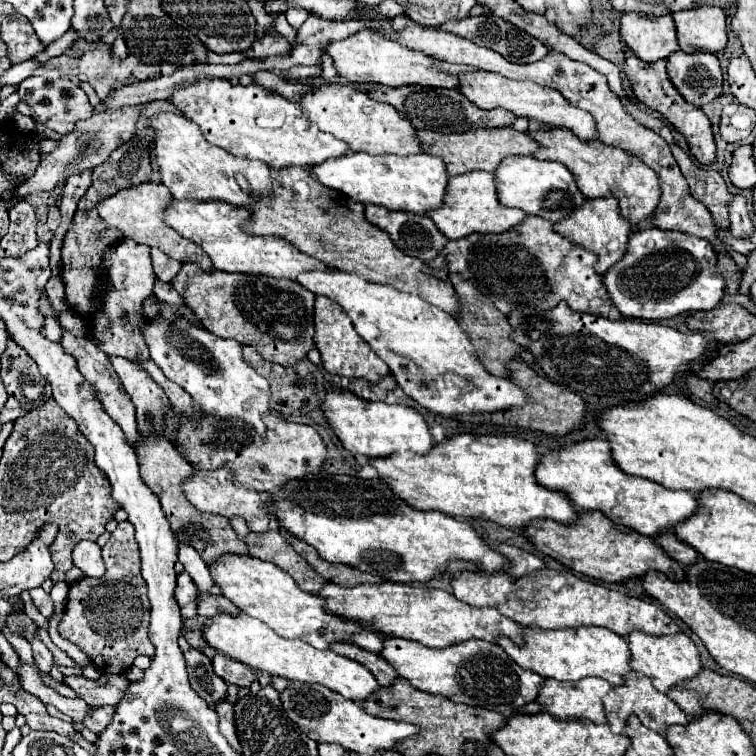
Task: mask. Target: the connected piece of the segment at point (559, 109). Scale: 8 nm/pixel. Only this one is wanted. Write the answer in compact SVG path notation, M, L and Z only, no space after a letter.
M487 71L459 73L457 77L459 77L457 91L481 109L503 107L503 109L515 113L517 117L537 119L547 127L565 127L565 129L571 129L583 141L595 141L595 121L591 119L591 115L587 111L567 103L567 99L563 99L563 95L559 95L559 91L555 91L555 89L541 87L533 81L515 81L515 79L509 79L509 77L503 77L497 73L487 73Z

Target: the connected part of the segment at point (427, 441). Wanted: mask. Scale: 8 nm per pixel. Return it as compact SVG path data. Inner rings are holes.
M333 389L333 391L327 391L321 403L321 409L333 433L341 441L341 445L353 455L359 453L365 457L387 457L399 451L427 453L433 447L433 437L429 433L429 427L413 407L387 405L383 401L371 403L371 401L359 399L351 391Z

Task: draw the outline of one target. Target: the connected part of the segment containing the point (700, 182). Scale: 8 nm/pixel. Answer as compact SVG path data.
M671 145L671 151L681 167L681 173L689 181L691 195L699 199L713 215L715 223L721 229L729 229L729 203L733 195L727 191L723 177L717 171L705 171L697 163L693 163L677 145Z

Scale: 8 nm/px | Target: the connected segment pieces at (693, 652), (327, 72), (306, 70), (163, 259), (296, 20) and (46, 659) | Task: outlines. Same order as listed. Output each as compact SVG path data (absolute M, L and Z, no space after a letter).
M631 631L627 635L627 643L629 643L629 651L631 651L631 667L635 671L643 671L653 681L653 687L657 691L667 693L677 683L691 679L701 671L699 651L685 633L655 637L655 635L647 635L641 631Z
M326 53L322 55L322 64L325 64L322 69L322 78L326 82L331 82L337 77L337 71L333 66L333 61Z
M297 65L291 67L287 71L287 79L307 79L307 77L319 77L321 69L319 67L305 67L305 65Z
M151 249L151 257L153 257L153 271L161 281L171 281L181 269L181 261L173 261L159 249Z
M289 7L289 9L287 9L287 13L285 13L285 17L289 19L289 23L293 23L293 27L295 27L295 29L299 29L299 27L301 27L301 23L303 23L309 15L307 15L307 11L299 11L297 7L295 7L295 9L293 9L293 7Z
M33 639L31 645L33 645L33 657L35 657L35 663L37 663L39 671L41 673L49 673L51 667L53 667L51 651L41 643L41 639Z

